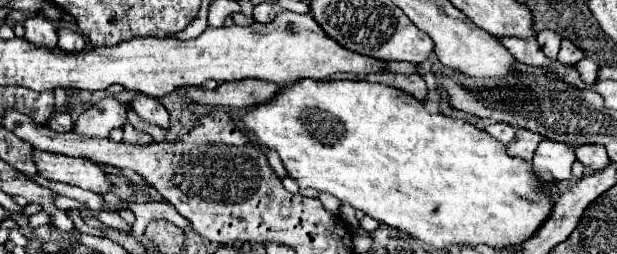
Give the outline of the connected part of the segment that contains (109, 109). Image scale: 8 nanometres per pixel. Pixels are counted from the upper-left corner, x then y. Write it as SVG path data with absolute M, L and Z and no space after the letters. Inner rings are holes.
M105 98L97 102L95 106L87 108L77 124L75 132L83 136L99 136L105 138L113 128L121 128L127 122L125 118L125 104L121 104L115 98Z

